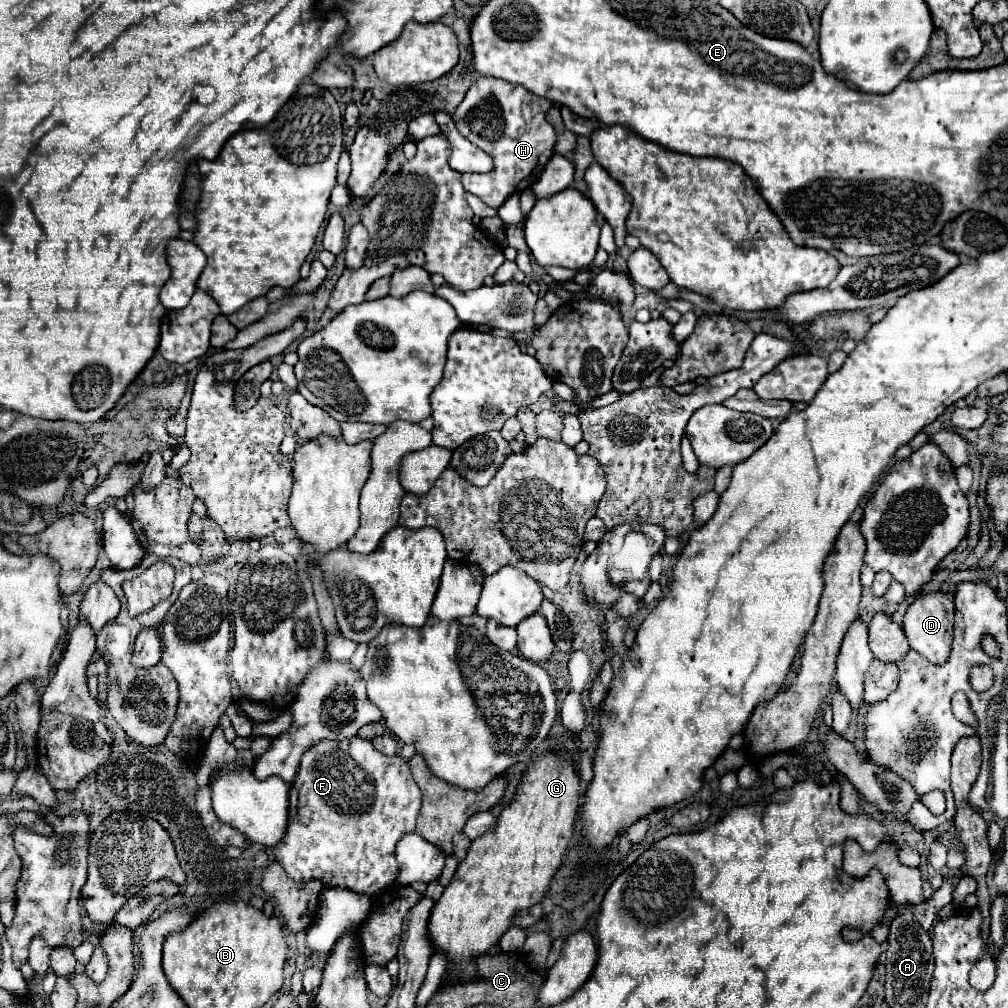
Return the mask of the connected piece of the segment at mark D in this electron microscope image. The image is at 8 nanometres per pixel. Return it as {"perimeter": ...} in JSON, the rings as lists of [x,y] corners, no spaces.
{"perimeter":[[[934,591],[928,595],[918,597],[904,615],[904,633],[908,637],[908,643],[914,651],[924,655],[932,663],[944,663],[950,655],[952,645],[952,619],[954,619],[954,603],[942,593]]]}

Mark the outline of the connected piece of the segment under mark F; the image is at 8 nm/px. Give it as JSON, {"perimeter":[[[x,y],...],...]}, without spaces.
{"perimeter":[[[358,735],[342,741],[322,739],[302,755],[300,771],[290,787],[288,831],[282,843],[276,845],[274,855],[296,881],[320,879],[326,887],[342,887],[372,897],[396,879],[398,863],[394,859],[394,845],[402,835],[414,831],[420,803],[420,789],[406,759],[400,755],[384,755],[374,749],[372,741]]]}

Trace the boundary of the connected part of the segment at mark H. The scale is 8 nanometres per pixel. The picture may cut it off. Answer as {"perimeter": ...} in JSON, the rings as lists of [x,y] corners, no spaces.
{"perimeter":[[[480,77],[466,93],[466,99],[454,111],[458,131],[476,147],[494,157],[494,167],[488,173],[465,173],[461,183],[466,191],[498,209],[510,195],[528,189],[540,179],[548,159],[554,155],[556,131],[546,123],[546,113],[552,107],[548,99],[536,97],[522,85],[512,85],[494,77]]]}

